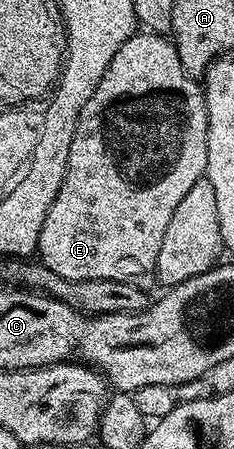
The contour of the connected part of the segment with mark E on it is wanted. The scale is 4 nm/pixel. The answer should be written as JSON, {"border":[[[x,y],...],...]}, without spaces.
{"border":[[[135,31],[134,35],[123,42],[120,50],[116,50],[112,62],[108,62],[108,70],[104,70],[104,78],[100,78],[99,84],[96,85],[92,98],[88,98],[88,102],[84,102],[84,110],[80,110],[76,134],[72,134],[72,150],[68,150],[64,182],[44,218],[44,226],[40,226],[37,255],[42,264],[48,266],[52,274],[60,274],[60,278],[65,280],[107,280],[138,284],[145,276],[153,277],[158,270],[160,242],[164,242],[164,230],[168,230],[168,222],[172,222],[172,214],[176,214],[176,208],[184,196],[192,190],[198,179],[205,177],[207,162],[208,118],[203,85],[184,70],[178,51],[174,49],[173,39],[154,31]]]}

